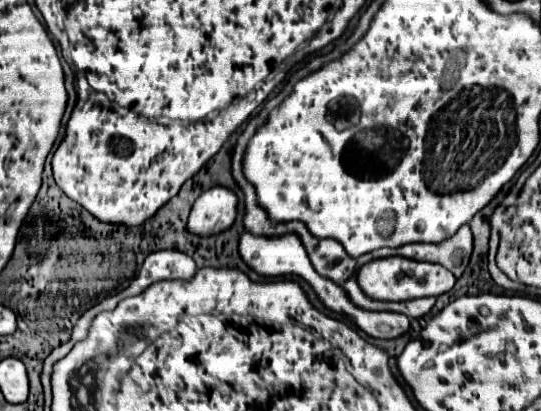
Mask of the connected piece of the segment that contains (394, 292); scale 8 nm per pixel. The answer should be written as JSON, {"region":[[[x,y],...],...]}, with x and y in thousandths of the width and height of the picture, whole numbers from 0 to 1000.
{"region":[[[719,623],[719,628],[697,628],[678,637],[664,657],[664,691],[671,710],[693,730],[760,730],[760,725],[782,725],[782,720],[815,720],[830,710],[841,691],[837,662],[830,662],[815,642],[797,637],[771,637],[741,623]]]}

